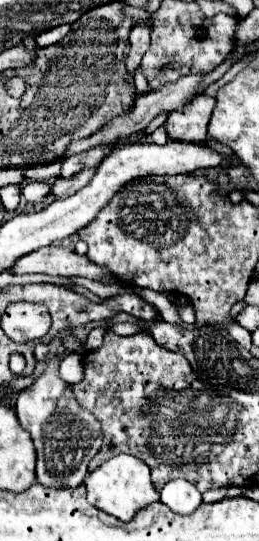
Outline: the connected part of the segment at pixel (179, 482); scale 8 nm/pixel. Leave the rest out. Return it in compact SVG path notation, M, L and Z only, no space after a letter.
M174 479L170 483L166 483L160 491L160 501L170 507L174 513L182 513L182 515L190 515L194 513L200 503L202 503L202 495L200 491L186 479Z

